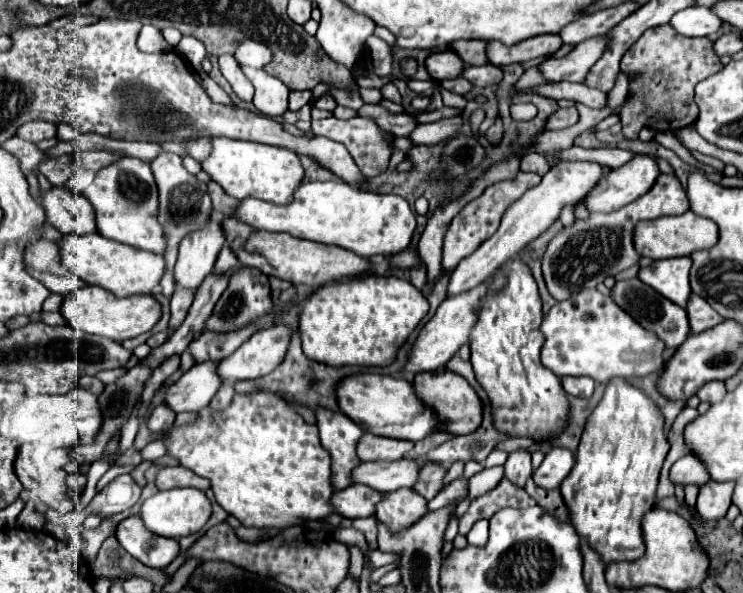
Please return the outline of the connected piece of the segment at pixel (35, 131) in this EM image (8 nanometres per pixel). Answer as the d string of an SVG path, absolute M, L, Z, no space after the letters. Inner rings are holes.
M30 121L30 123L26 123L24 127L20 127L16 135L18 135L20 139L24 139L24 141L38 143L38 141L42 141L42 139L56 137L56 125L54 125L54 123L44 123L44 121Z

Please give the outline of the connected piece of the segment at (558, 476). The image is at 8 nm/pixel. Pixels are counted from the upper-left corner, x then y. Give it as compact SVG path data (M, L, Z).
M552 447L546 453L542 465L534 471L532 479L536 485L540 485L546 491L558 489L564 477L570 473L572 465L574 465L574 453L570 453L564 447Z

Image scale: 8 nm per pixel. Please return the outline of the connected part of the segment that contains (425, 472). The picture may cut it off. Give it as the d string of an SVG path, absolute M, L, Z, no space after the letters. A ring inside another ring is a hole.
M428 461L422 471L420 471L420 479L418 483L414 485L416 491L420 491L422 497L426 499L434 499L434 495L442 489L444 485L444 475L448 471L448 465L446 463L434 463L434 461Z

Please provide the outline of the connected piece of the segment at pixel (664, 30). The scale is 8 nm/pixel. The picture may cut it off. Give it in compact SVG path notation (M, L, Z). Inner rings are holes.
M660 25L660 27L648 29L626 51L626 55L620 61L620 69L632 79L632 87L628 87L628 97L626 97L626 103L620 111L622 133L628 139L638 139L638 133L644 127L648 127L652 131L678 131L678 129L692 125L698 117L698 109L694 103L694 87L702 79L718 73L722 69L722 63L714 51L714 43L710 39L706 39L706 37L702 37L702 39L684 37L684 35L676 33L676 29L672 25Z

